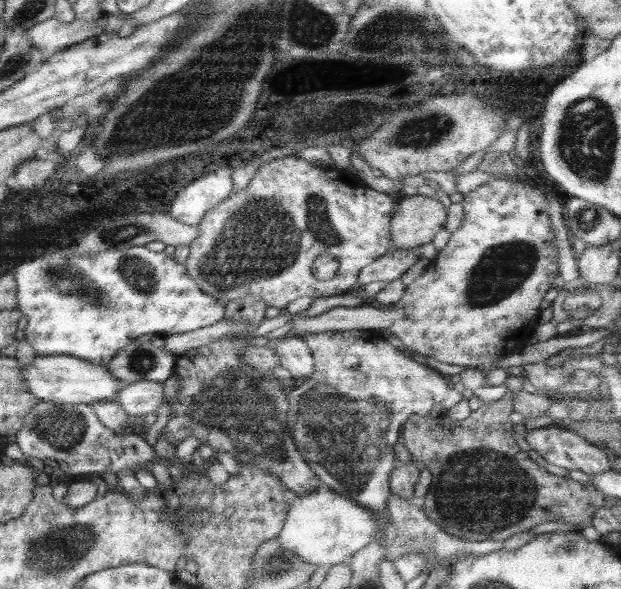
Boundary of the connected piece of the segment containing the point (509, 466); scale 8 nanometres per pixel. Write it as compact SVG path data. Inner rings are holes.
M508 375L503 385L505 393L499 400L481 404L471 410L465 420L455 423L451 433L461 445L469 443L489 443L495 441L495 447L489 447L493 455L487 457L457 457L457 455L435 455L435 441L427 441L427 451L419 445L419 437L433 437L433 417L409 416L401 427L400 440L410 453L412 461L421 461L431 473L429 490L423 497L422 511L442 531L452 537L473 543L483 539L495 539L503 542L513 533L522 533L544 522L561 522L573 526L586 523L593 513L605 507L605 498L591 484L581 484L565 476L550 474L535 464L527 452L521 451L513 440L513 423L509 415L513 413L511 401L513 395L521 391L523 379Z

